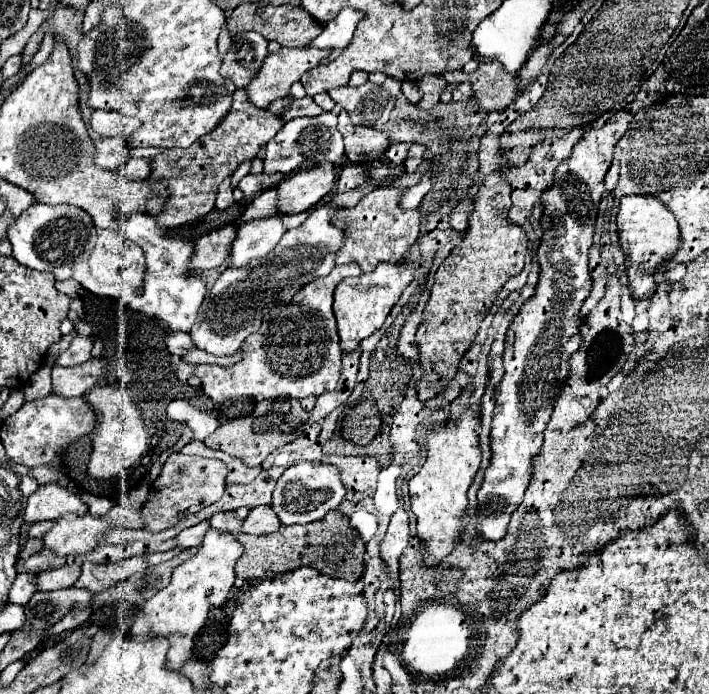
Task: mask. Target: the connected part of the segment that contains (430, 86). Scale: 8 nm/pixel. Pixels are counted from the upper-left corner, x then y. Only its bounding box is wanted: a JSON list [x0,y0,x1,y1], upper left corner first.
[414,74,446,110]

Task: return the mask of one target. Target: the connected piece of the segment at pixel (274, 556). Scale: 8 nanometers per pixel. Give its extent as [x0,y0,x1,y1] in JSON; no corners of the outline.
[236,512,364,582]

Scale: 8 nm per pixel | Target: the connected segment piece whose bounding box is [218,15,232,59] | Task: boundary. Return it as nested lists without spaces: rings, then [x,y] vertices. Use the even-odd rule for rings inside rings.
[[[227,15],[225,18],[226,18],[225,22],[222,26],[222,29],[219,34],[219,38],[218,38],[218,51],[219,51],[221,59],[224,58],[224,56],[227,54],[228,50],[230,50],[230,46],[232,46],[232,39],[226,28],[226,23],[227,23],[227,18],[228,18]]]

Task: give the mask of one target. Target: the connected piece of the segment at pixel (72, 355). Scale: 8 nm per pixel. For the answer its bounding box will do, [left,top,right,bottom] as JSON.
[56,336,92,366]

